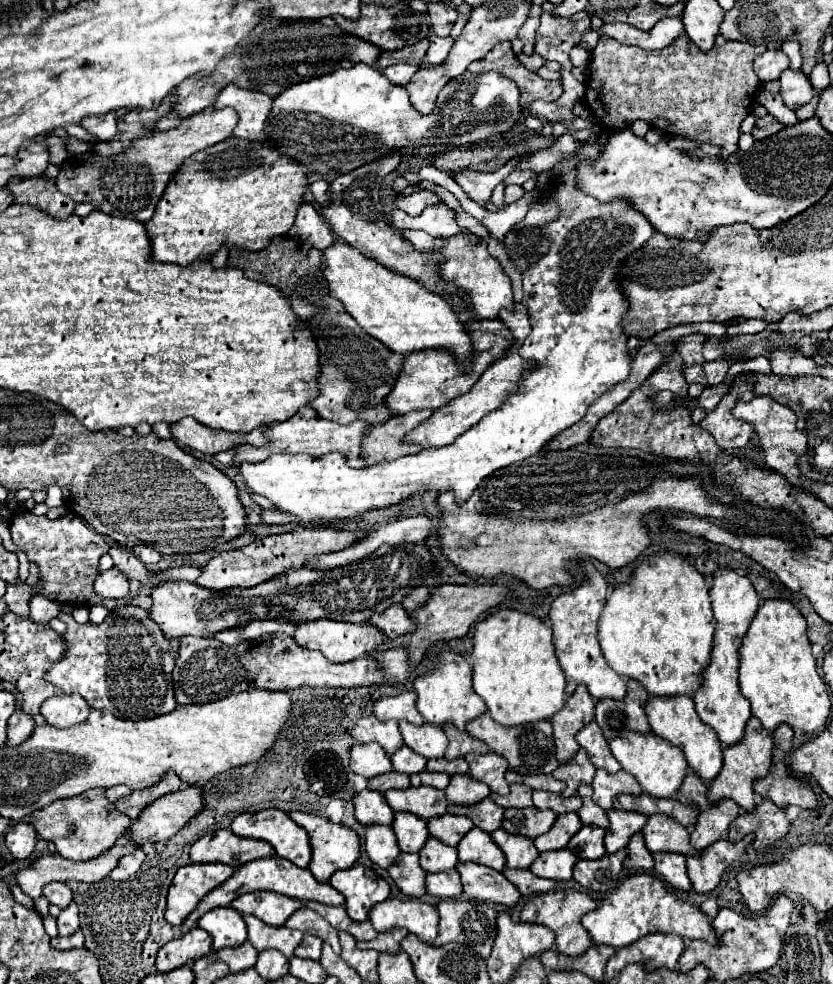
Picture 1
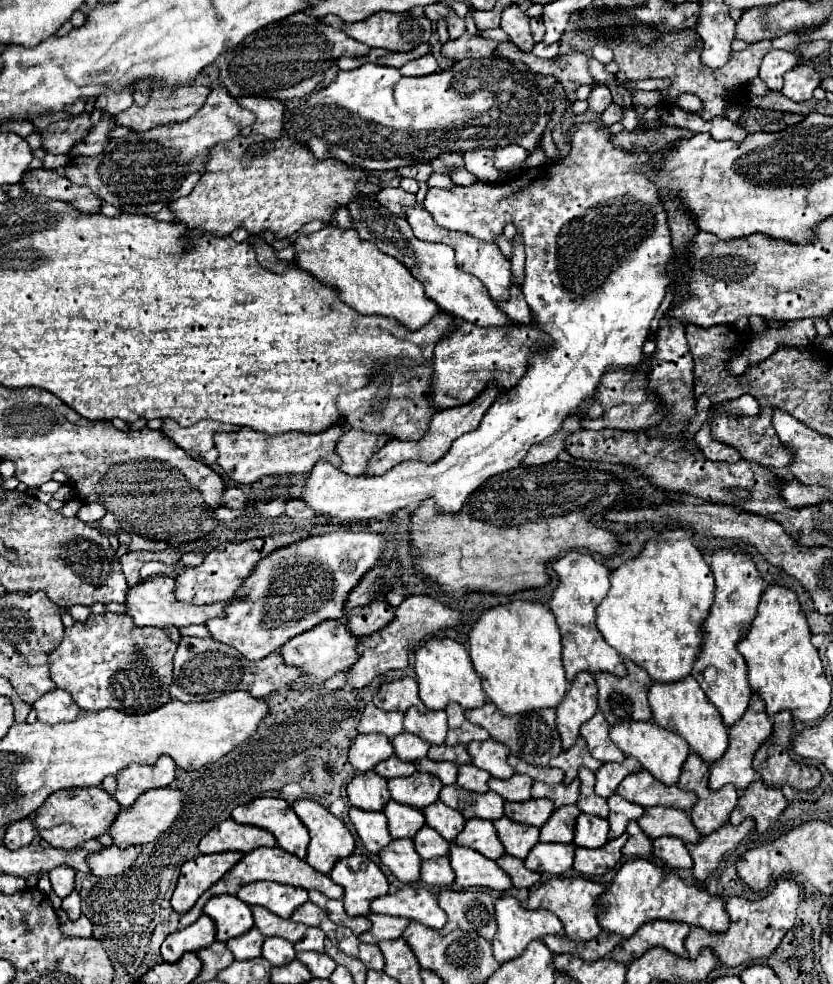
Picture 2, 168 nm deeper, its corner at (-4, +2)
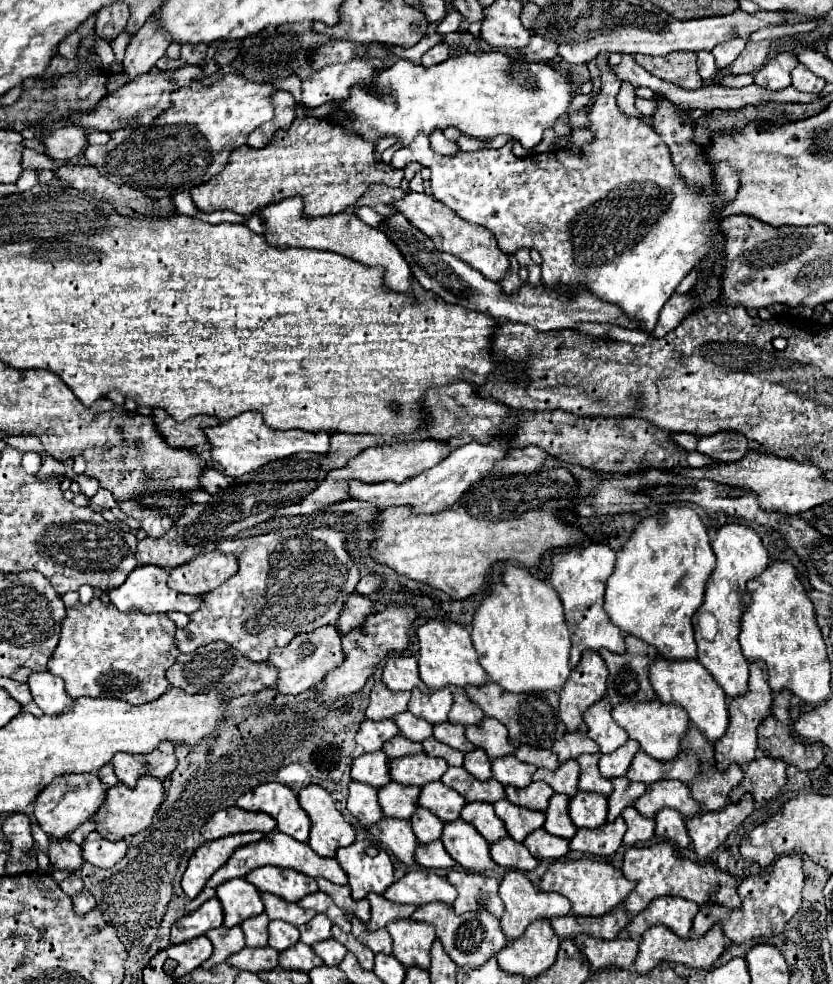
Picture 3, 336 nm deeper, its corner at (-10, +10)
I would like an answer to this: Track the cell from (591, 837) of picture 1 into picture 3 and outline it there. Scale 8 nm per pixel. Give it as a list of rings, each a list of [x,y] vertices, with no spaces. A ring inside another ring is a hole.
[[[578,790],[570,798],[568,814],[578,828],[598,828],[606,822],[606,796]]]

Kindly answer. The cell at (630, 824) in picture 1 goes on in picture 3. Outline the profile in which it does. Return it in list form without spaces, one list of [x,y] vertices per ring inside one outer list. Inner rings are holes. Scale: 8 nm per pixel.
[[[626,776],[614,778],[612,784],[614,784],[614,792],[608,796],[608,818],[606,818],[608,822],[614,822],[622,814],[622,810],[626,806],[632,806],[646,790],[642,782],[630,782]]]

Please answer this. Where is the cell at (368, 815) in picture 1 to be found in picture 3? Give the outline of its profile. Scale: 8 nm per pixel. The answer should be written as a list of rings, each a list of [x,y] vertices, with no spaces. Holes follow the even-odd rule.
[[[382,750],[362,754],[354,758],[352,762],[352,778],[364,784],[370,784],[374,788],[380,788],[390,782],[390,768],[388,768],[388,758]]]

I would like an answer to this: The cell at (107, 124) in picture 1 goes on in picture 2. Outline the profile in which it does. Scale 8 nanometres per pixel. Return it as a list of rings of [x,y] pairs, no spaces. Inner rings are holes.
[[[102,94],[94,102],[94,108],[98,108],[104,116],[116,116],[132,106],[132,94]]]

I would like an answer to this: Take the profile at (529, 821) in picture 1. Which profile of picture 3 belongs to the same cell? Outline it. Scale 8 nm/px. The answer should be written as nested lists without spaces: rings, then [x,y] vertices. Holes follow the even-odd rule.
[[[532,782],[526,788],[506,786],[506,798],[512,804],[532,808],[532,810],[540,810],[540,812],[544,812],[552,794],[554,794],[554,790],[546,782]]]

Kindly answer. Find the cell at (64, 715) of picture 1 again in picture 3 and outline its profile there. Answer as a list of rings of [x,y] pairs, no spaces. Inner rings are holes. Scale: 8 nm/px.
[[[32,672],[28,686],[32,700],[38,704],[38,708],[44,714],[60,714],[64,708],[68,708],[74,702],[66,694],[62,678],[50,672]]]

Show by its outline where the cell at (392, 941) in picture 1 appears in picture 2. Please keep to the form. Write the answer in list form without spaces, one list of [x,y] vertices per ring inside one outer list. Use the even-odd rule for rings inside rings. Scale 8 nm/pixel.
[[[370,914],[368,918],[372,920],[372,928],[368,932],[364,932],[362,936],[358,936],[358,940],[364,944],[378,944],[382,940],[396,940],[402,936],[404,928],[408,926],[406,918],[378,916],[378,914]]]

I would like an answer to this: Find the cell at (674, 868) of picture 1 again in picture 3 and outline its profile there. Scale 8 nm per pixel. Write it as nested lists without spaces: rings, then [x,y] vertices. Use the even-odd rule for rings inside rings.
[[[670,808],[660,810],[654,816],[654,822],[656,822],[656,836],[666,838],[666,840],[670,840],[682,848],[690,846],[690,836],[686,832],[684,818],[676,810],[670,810]]]

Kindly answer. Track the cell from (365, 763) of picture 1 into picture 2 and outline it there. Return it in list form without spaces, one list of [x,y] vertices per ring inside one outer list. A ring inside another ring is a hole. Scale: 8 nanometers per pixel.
[[[358,734],[356,742],[350,746],[348,758],[358,772],[368,772],[374,770],[376,764],[388,760],[392,754],[394,750],[388,738],[380,734]]]

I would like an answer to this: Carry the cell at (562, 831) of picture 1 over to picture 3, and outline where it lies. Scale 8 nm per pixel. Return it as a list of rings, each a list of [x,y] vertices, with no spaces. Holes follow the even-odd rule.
[[[554,794],[546,808],[546,814],[544,814],[546,822],[542,826],[548,834],[566,838],[566,840],[570,840],[576,834],[576,826],[574,822],[570,822],[570,816],[568,816],[568,800],[570,798],[566,794]]]

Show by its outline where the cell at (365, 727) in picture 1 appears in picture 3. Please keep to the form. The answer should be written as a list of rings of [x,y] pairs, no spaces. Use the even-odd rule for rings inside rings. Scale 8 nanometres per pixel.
[[[382,682],[374,684],[370,694],[370,706],[366,710],[366,718],[370,720],[382,720],[382,718],[394,718],[402,710],[408,708],[410,692],[392,692]]]

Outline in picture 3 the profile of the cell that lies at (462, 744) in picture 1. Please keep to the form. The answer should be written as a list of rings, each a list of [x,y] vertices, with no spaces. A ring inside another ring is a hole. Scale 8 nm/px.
[[[450,686],[450,692],[454,696],[454,706],[448,714],[448,720],[450,722],[458,722],[458,724],[478,724],[482,722],[484,718],[484,712],[482,708],[478,708],[468,696],[466,696],[466,690],[460,688],[460,686]]]

